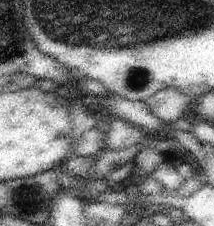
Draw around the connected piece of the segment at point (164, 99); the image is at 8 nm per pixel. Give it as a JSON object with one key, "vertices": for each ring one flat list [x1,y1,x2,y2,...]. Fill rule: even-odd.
{"vertices":[[166,88,148,96,144,104,150,110,150,114,156,116,162,124,174,124,178,118,182,118,192,100,178,88]]}

